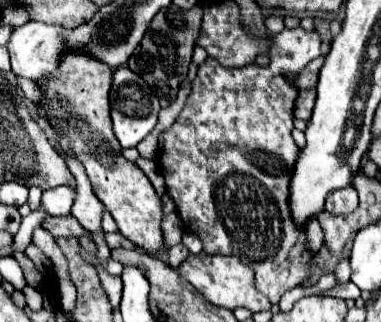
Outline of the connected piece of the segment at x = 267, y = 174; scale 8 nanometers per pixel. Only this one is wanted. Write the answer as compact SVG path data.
M301 27L297 29L285 29L281 31L279 35L273 37L271 41L271 49L269 49L269 65L267 67L259 67L259 65L247 65L247 67L237 67L237 69L227 69L223 65L219 65L215 59L207 59L203 65L199 65L199 71L197 71L197 77L193 79L193 89L187 97L187 103L183 107L183 111L179 113L177 121L173 123L171 129L167 129L163 133L163 139L165 139L165 145L159 153L159 167L161 167L161 173L163 173L163 179L165 179L165 187L167 187L167 195L173 199L175 203L175 209L179 213L179 217L183 219L183 227L191 233L197 233L199 239L203 241L203 251L209 253L209 255L215 255L215 253L221 253L221 255L239 255L243 263L247 263L253 271L255 271L255 281L257 281L257 289L273 303L277 305L281 295L297 285L303 283L305 277L309 277L309 265L313 263L313 255L307 253L307 247L305 247L305 229L299 229L291 215L289 215L289 181L291 181L291 173L293 173L293 167L295 167L295 159L299 157L299 147L295 145L293 137L291 137L291 131L293 131L293 105L295 105L295 99L299 95L299 89L295 85L295 79L297 75L301 73L301 69L315 57L321 55L319 51L321 47L321 39L315 31L303 31Z

